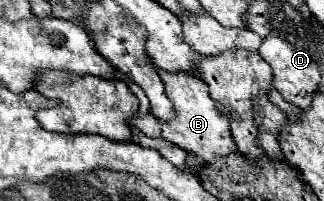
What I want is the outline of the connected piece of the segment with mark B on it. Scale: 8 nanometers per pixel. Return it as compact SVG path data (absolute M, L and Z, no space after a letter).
M158 69L158 75L162 77L162 83L166 85L166 95L168 99L174 103L176 109L176 117L168 123L160 123L158 119L154 119L150 113L144 117L134 117L132 125L138 127L142 133L146 133L148 137L160 137L170 141L172 145L194 153L196 157L200 157L204 163L214 163L220 157L226 157L228 153L238 151L236 143L232 139L230 133L230 117L222 115L218 103L214 99L210 99L208 93L208 85L194 75L184 75L184 73L166 73L164 69Z

